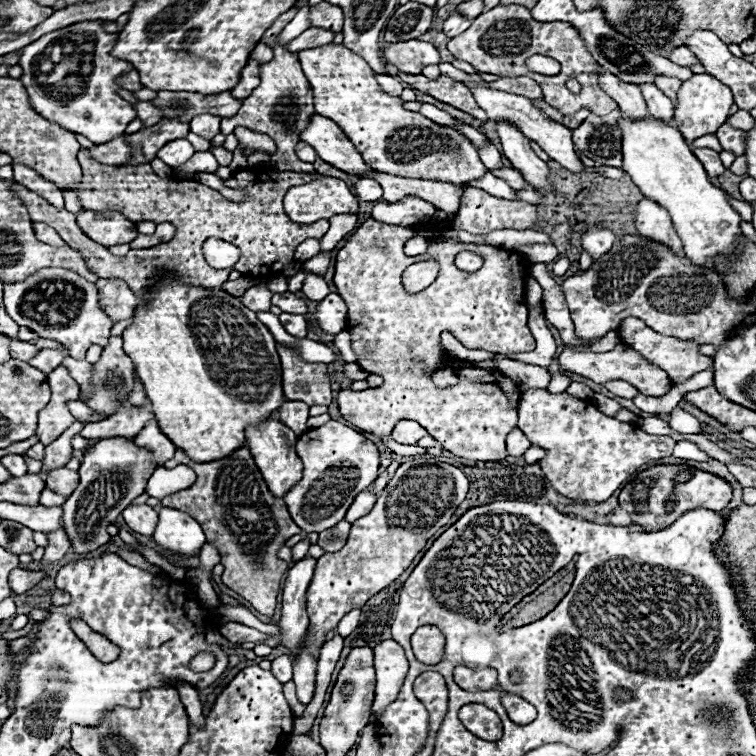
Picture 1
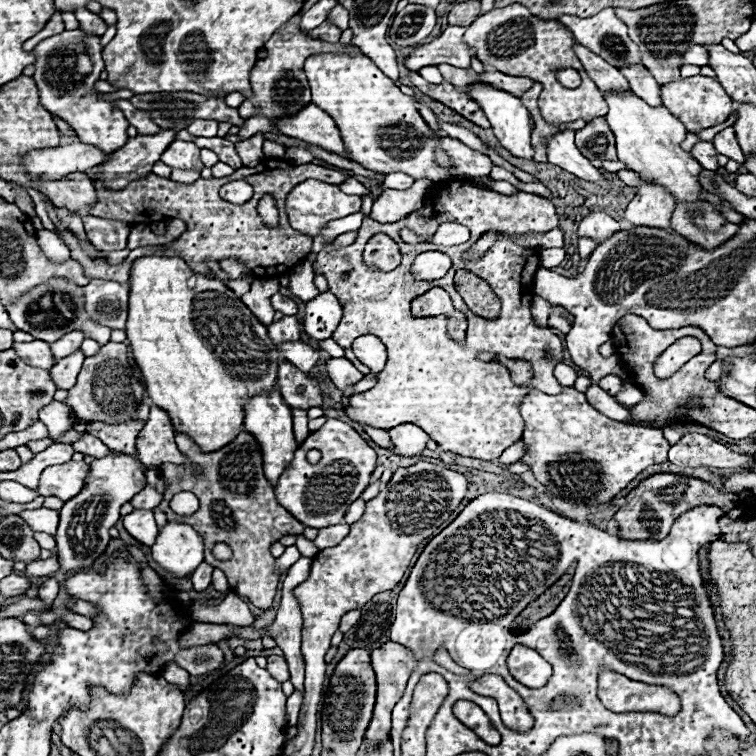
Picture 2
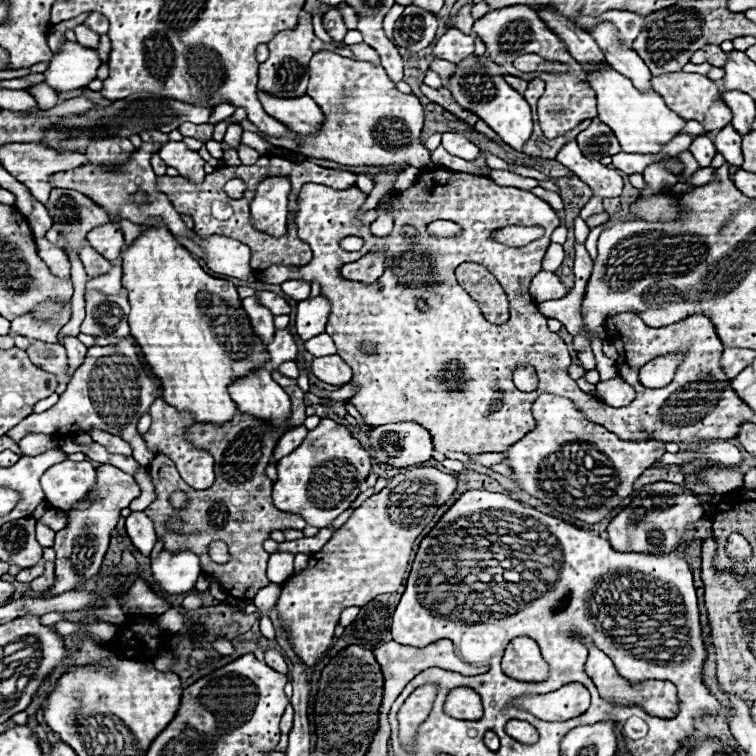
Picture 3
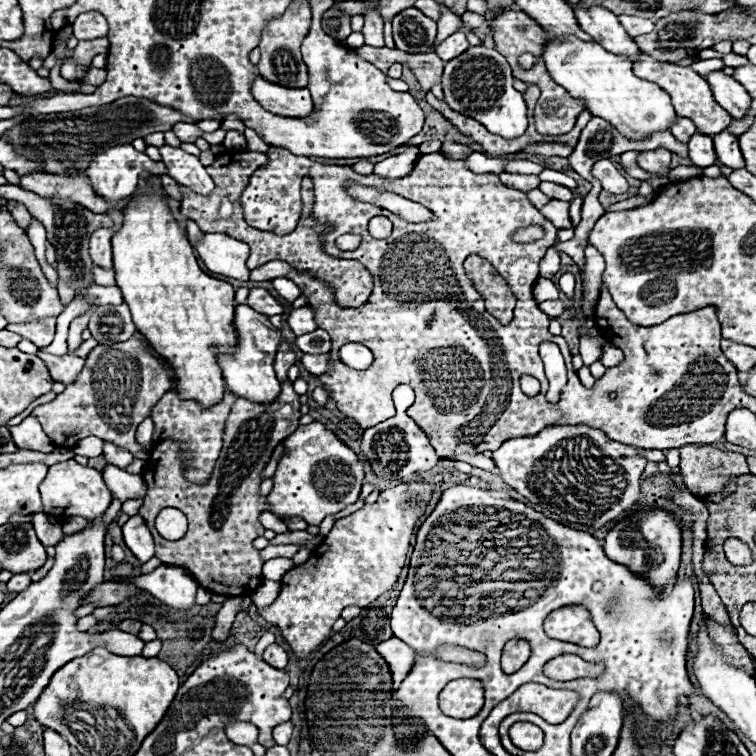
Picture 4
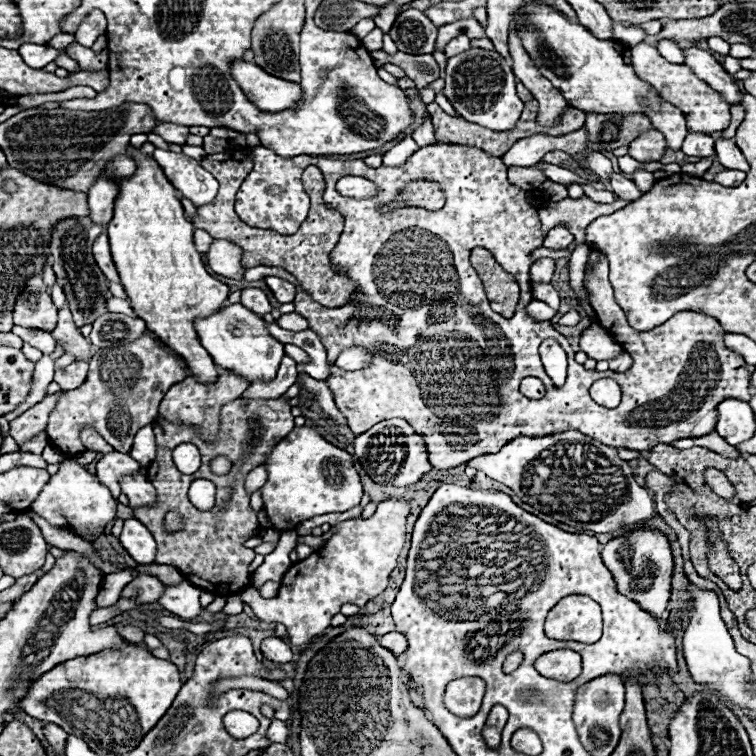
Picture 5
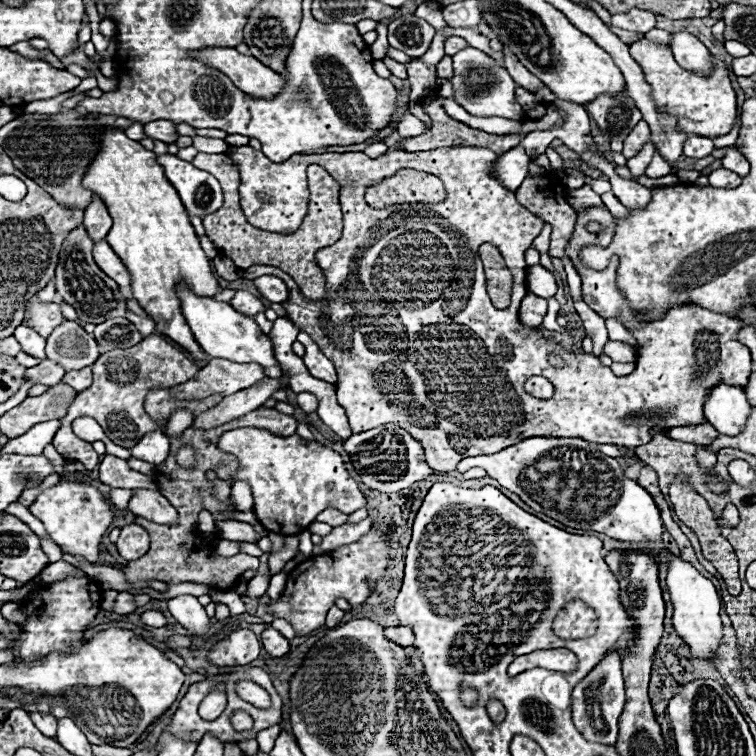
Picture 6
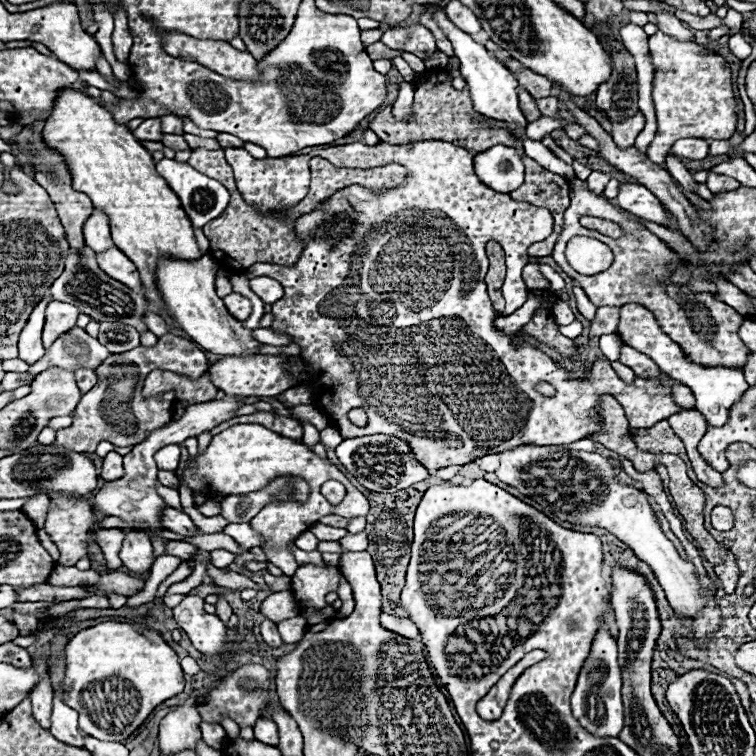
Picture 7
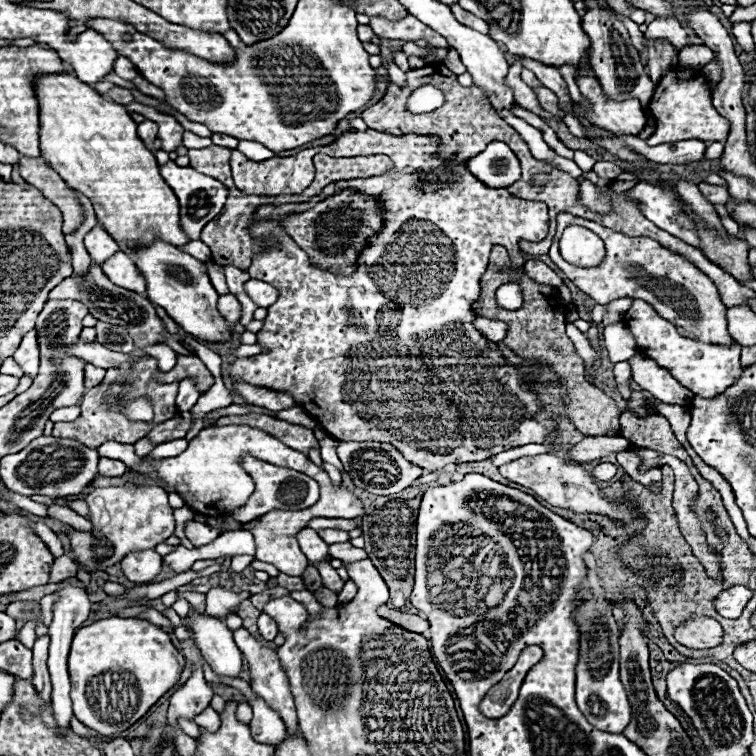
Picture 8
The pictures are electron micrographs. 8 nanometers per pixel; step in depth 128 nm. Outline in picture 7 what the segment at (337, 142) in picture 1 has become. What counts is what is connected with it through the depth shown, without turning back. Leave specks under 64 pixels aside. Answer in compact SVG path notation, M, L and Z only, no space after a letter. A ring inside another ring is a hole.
M174 30L174 32L162 34L162 46L172 56L198 62L234 80L260 78L260 72L256 68L256 60L252 58L252 54L236 50L222 40L198 40Z

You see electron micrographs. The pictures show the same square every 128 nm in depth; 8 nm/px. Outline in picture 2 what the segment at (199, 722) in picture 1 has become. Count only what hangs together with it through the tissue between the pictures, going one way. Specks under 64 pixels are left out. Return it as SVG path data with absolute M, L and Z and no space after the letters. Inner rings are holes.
M168 663L161 675L170 683L176 684L184 693L190 688L190 674L176 663Z

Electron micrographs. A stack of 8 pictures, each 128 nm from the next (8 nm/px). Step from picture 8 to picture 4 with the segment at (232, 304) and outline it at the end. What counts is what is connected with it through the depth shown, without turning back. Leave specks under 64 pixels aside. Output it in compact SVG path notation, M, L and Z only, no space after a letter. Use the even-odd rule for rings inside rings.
M250 288L248 304L250 304L250 308L254 308L256 312L262 312L266 316L274 316L274 314L282 314L284 312L284 308L264 288Z

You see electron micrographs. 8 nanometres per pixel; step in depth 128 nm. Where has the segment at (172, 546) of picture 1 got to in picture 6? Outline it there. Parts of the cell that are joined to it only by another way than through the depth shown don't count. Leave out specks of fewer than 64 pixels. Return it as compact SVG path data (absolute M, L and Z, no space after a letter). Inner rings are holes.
M184 594L168 600L168 610L176 618L176 622L186 628L192 636L204 638L210 632L210 618L204 612L204 606L196 596Z

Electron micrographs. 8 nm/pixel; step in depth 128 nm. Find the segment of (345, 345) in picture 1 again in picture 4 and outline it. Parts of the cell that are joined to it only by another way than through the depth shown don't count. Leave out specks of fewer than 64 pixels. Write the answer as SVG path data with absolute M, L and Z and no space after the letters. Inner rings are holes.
M314 330L302 336L296 336L296 346L306 354L328 354L330 336L324 330Z

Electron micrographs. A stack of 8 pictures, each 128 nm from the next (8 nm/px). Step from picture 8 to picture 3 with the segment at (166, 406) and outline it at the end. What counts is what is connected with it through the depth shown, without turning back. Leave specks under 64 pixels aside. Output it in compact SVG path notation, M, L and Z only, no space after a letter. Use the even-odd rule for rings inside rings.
M132 336L110 346L92 346L88 348L82 366L72 374L66 392L60 394L60 400L46 412L32 412L30 416L26 416L26 420L22 420L22 424L6 432L6 436L16 442L28 432L72 438L76 436L74 432L92 432L94 428L102 428L104 432L122 436L122 440L132 446L134 460L138 460L142 466L148 466L156 454L146 448L146 442L136 432L136 424L148 412L150 404L158 398L158 392L158 380L138 356L138 346Z

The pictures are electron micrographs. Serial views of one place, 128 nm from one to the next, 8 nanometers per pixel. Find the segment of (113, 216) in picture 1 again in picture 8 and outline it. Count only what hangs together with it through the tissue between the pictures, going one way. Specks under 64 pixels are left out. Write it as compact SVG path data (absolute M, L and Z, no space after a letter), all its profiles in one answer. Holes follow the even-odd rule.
M116 252L110 260L106 260L102 264L102 270L104 274L114 282L118 284L120 288L126 288L126 290L132 290L136 294L146 294L146 284L144 284L144 278L140 276L138 268L134 266L134 262L124 254L124 252Z

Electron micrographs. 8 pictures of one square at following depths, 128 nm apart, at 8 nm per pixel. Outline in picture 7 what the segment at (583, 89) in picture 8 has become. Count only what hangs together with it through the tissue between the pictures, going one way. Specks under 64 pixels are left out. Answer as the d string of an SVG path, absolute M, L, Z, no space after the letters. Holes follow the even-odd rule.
M636 112L634 116L630 118L624 118L624 120L612 120L612 136L616 140L616 144L620 148L626 148L626 146L634 146L634 140L636 136L640 134L640 130L644 128L644 114L642 112Z

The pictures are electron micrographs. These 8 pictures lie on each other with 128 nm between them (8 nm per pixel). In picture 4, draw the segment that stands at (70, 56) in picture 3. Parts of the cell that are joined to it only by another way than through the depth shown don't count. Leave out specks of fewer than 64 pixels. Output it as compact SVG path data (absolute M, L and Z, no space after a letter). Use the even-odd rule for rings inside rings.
M68 58L68 62L66 62L66 64L62 64L60 74L62 74L62 78L66 78L66 80L74 80L74 78L82 80L82 76L84 76L84 72L86 72L86 70L88 70L88 68L78 68L78 66L76 66L76 62L74 62L72 58Z

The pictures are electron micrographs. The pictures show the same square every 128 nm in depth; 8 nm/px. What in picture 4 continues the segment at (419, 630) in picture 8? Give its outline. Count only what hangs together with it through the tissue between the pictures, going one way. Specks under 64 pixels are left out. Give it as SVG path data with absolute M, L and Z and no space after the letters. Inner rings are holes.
M392 638L392 640L384 640L382 644L376 646L376 650L384 656L384 660L390 664L392 670L392 692L400 686L400 682L404 680L404 676L410 672L412 664L414 664L414 650L410 650L402 640Z

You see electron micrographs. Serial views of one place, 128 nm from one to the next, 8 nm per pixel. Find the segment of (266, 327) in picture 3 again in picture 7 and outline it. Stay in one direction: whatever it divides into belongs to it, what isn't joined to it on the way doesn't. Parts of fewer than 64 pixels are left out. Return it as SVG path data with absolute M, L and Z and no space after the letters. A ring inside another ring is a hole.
M160 256L156 262L156 288L166 308L180 324L180 328L204 350L220 356L250 356L256 354L260 346L252 338L252 330L244 328L232 314L228 314L224 302L216 296L214 280L216 280L218 264L212 256L202 256L196 262L182 262L174 258ZM299 421L304 428L302 442L309 448L313 449L314 445L320 442L320 432L308 422Z

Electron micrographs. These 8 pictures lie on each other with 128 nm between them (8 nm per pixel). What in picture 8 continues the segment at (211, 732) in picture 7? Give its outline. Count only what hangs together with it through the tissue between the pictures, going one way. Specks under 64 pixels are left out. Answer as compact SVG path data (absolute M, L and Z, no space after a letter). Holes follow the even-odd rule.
M206 708L204 712L200 712L198 716L194 716L194 722L210 732L214 732L218 726L220 726L220 718L218 718L218 712L214 712L212 708Z

